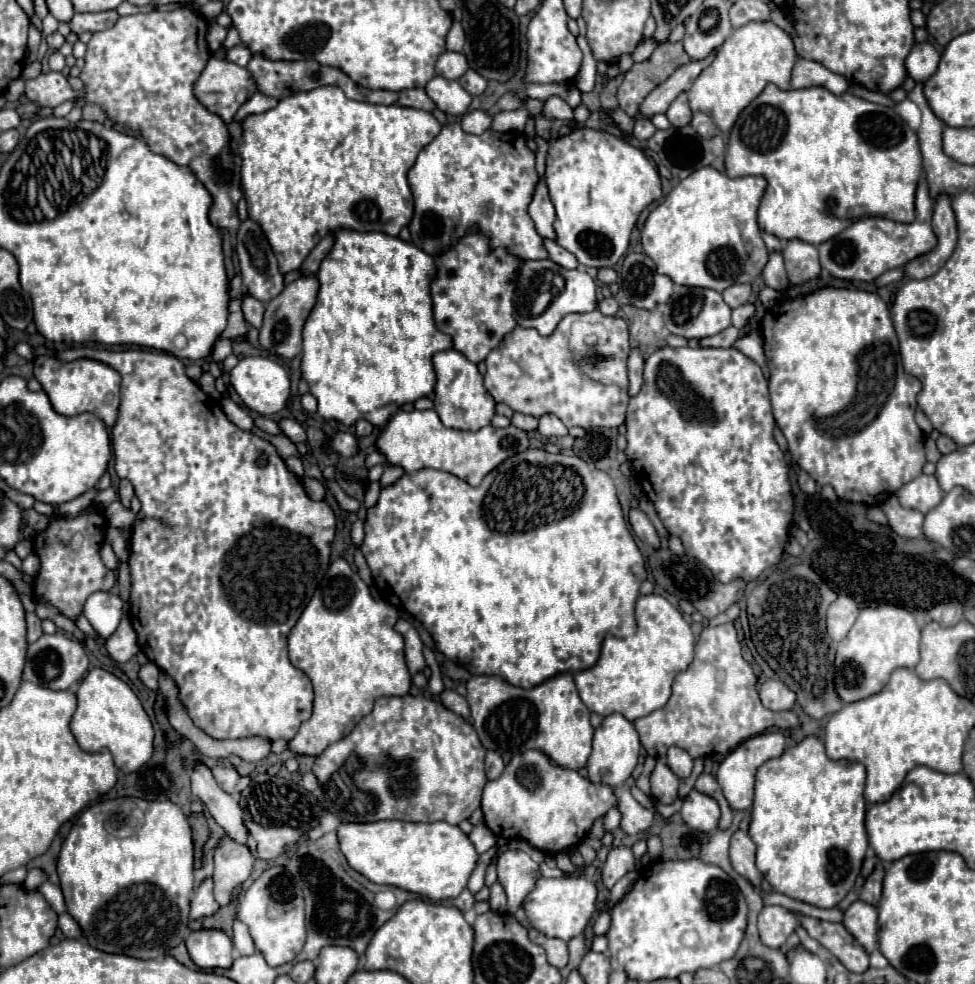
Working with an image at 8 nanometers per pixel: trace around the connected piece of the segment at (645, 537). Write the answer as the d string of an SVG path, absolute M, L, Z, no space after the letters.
M631 510L629 512L629 522L631 522L631 528L633 532L637 534L637 538L645 544L649 544L651 548L661 548L661 540L657 536L657 530L653 528L653 524L649 522L649 518L641 512L641 510Z

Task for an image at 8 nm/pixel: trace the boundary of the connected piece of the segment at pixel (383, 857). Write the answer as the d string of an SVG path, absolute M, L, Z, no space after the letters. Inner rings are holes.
M381 820L373 824L341 824L337 828L341 852L345 854L349 866L369 878L375 884L387 884L397 886L407 892L415 892L421 896L427 896L429 900L451 900L465 890L467 880L477 864L477 850L473 842L469 840L469 834L465 834L459 826L447 824L447 822L401 822L401 820Z

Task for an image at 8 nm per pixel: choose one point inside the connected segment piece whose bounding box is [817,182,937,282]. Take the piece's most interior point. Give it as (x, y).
(873, 245)

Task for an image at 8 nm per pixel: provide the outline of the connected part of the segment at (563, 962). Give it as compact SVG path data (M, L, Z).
M529 928L529 938L547 952L547 960L549 960L551 966L555 966L555 968L565 968L567 966L567 958L569 958L567 942L563 942L559 938L549 938L535 928Z

